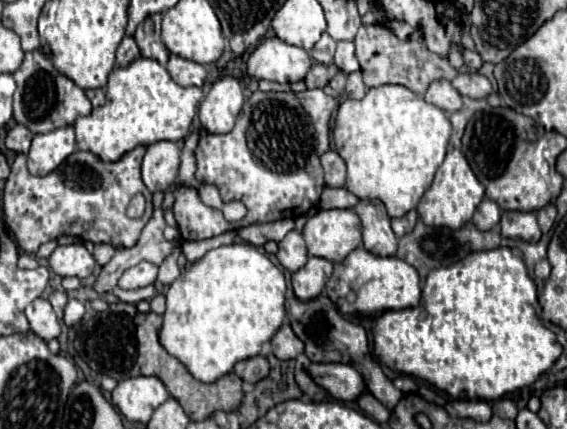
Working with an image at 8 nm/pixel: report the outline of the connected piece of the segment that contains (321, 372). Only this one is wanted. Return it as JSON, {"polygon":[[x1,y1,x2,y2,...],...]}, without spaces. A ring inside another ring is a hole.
{"polygon":[[312,364,308,372,336,400,354,402,368,392,362,374,350,364]]}

